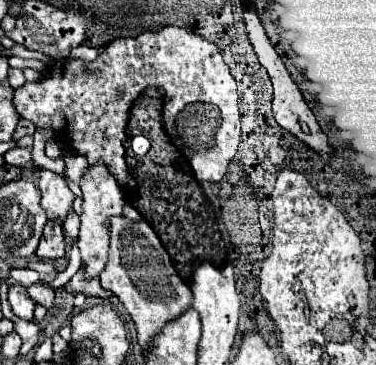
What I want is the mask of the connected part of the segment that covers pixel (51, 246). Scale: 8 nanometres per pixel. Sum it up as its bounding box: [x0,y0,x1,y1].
[36,221,64,259]

